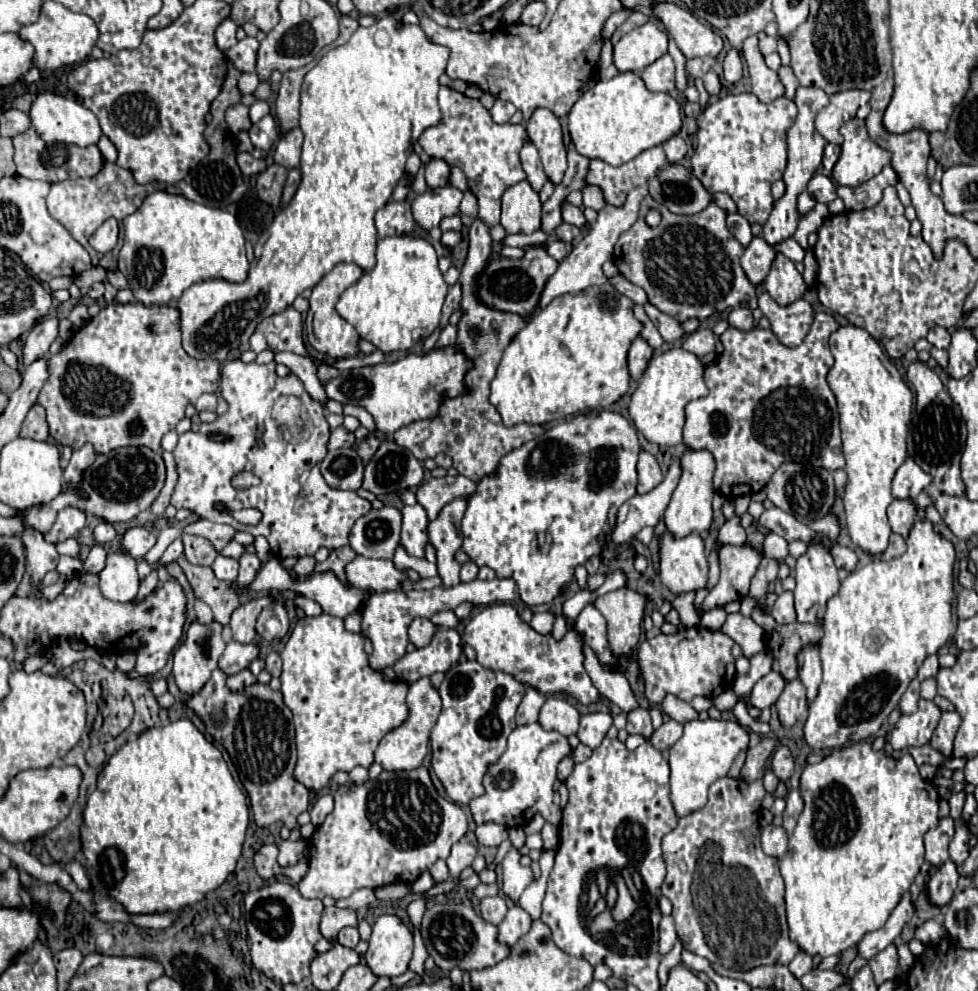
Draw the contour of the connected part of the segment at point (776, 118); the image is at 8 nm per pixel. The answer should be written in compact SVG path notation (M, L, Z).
M740 93L740 95L724 95L718 101L710 101L706 107L700 103L686 103L684 105L686 117L694 117L698 123L696 133L696 149L692 155L692 173L700 179L710 195L714 193L728 193L734 203L738 203L738 213L748 219L750 225L760 223L764 225L772 207L772 183L782 179L786 169L786 129L796 119L796 105L788 97L778 97L770 103L762 103L754 93Z

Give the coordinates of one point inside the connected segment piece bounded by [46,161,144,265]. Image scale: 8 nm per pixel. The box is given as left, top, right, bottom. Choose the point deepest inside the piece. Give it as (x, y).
(81, 205)

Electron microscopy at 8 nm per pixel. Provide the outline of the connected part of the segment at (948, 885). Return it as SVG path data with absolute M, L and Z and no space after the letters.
M946 861L938 867L938 871L934 873L934 877L928 883L928 897L934 905L944 907L946 903L950 903L954 889L956 889L956 881L958 881L958 871L956 871L956 863L954 861Z

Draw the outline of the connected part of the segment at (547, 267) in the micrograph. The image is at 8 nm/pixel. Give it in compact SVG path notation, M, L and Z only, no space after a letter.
M526 251L526 255L516 261L506 259L506 257L490 259L488 267L484 269L484 273L480 277L478 295L486 305L490 305L494 309L530 317L538 309L542 289L544 289L548 277L554 275L554 271L556 271L556 259L552 259L546 251Z

